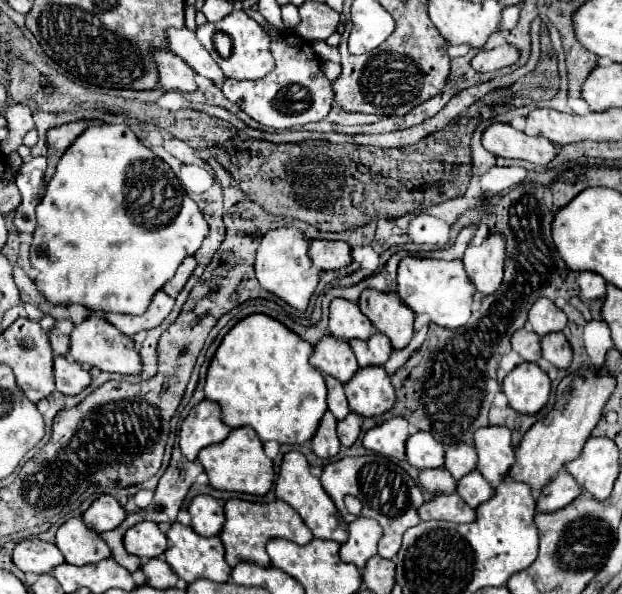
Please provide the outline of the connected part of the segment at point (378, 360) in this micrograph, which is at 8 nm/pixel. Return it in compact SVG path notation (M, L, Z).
M373 334L367 342L363 340L351 340L351 348L357 356L359 368L365 366L383 366L389 360L391 354L391 342L383 334Z

